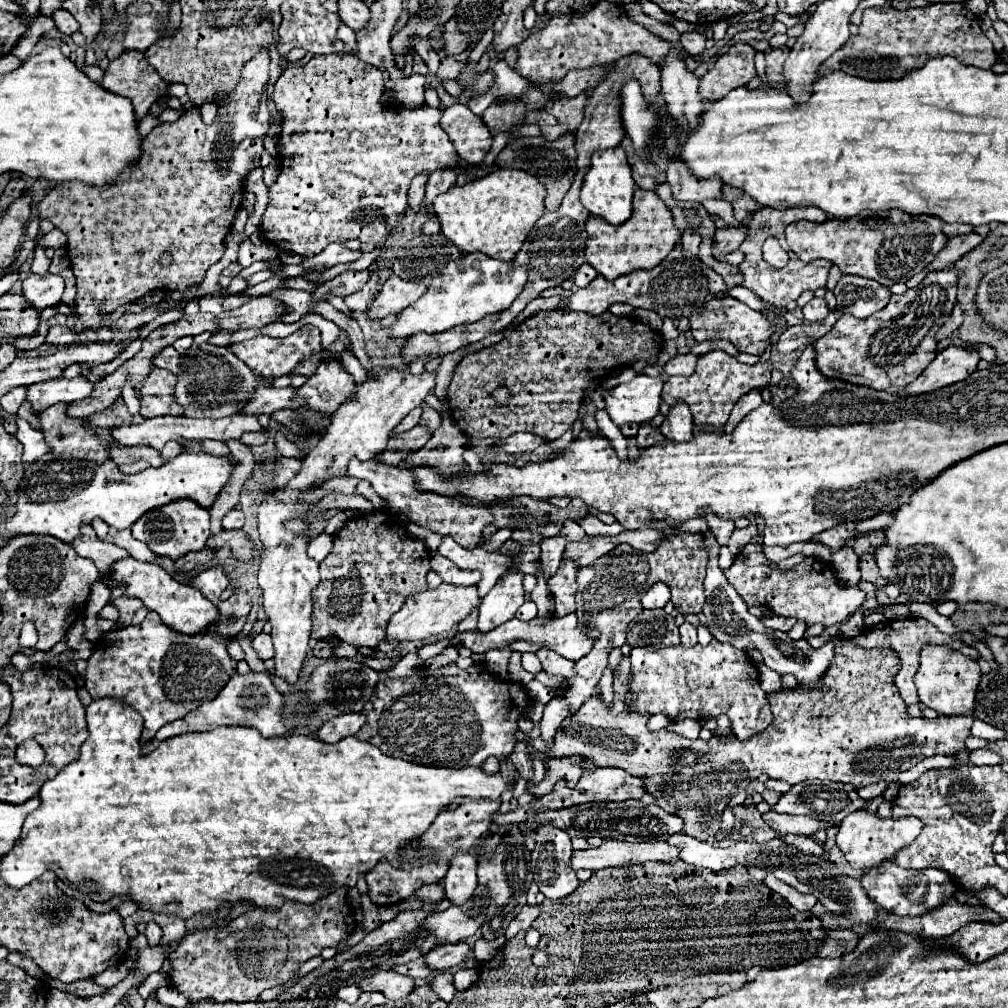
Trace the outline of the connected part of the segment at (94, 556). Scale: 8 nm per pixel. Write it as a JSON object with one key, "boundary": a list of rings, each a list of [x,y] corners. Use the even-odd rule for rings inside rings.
{"boundary":[[[82,526],[80,532],[82,534],[72,542],[72,546],[80,556],[90,558],[100,568],[100,576],[106,576],[106,572],[110,572],[110,564],[128,556],[128,550],[110,542],[102,542],[92,526]]]}

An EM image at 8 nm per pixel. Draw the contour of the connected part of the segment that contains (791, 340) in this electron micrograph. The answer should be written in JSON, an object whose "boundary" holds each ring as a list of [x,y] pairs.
{"boundary":[[[834,308],[834,310],[830,310],[830,314],[822,320],[822,322],[814,322],[814,324],[798,324],[798,326],[788,326],[782,334],[780,334],[780,338],[778,338],[778,342],[776,342],[776,350],[778,350],[778,354],[780,356],[786,356],[786,354],[790,354],[790,352],[794,352],[794,350],[798,350],[798,348],[802,348],[802,346],[808,346],[808,344],[812,344],[816,338],[820,338],[820,336],[824,336],[828,330],[832,330],[832,326],[834,326],[834,322],[838,320],[838,310]]]}

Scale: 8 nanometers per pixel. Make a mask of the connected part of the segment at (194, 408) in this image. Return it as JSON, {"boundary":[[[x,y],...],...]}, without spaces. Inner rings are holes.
{"boundary":[[[202,342],[200,346],[192,346],[184,356],[182,356],[182,364],[180,364],[180,374],[176,374],[176,386],[174,386],[174,396],[176,402],[184,408],[184,416],[190,418],[224,418],[224,416],[232,416],[242,412],[244,404],[250,400],[250,396],[254,396],[256,388],[264,384],[262,376],[256,376],[254,370],[250,370],[240,358],[236,358],[228,348],[224,346],[214,346],[208,342]]]}

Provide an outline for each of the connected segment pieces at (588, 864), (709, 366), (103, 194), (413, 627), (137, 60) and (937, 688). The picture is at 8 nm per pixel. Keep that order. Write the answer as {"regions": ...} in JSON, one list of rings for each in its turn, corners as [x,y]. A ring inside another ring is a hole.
{"regions":[[[[610,838],[604,840],[600,846],[588,846],[586,850],[572,850],[570,866],[576,872],[578,868],[602,870],[610,866],[644,864],[648,860],[660,860],[660,862],[678,860],[678,848],[670,846],[664,840],[626,842]]],[[[714,350],[708,354],[698,356],[696,362],[696,372],[692,376],[672,376],[664,384],[662,390],[662,400],[666,400],[670,406],[676,400],[684,400],[690,406],[690,412],[694,416],[696,424],[710,424],[710,426],[724,426],[734,404],[738,398],[752,388],[764,388],[770,386],[770,372],[772,372],[772,362],[758,362],[758,364],[742,364],[738,358]]],[[[262,50],[258,52],[258,56],[254,56],[250,62],[244,64],[242,68],[242,78],[238,82],[238,86],[232,90],[230,94],[230,100],[226,106],[218,108],[218,118],[214,120],[212,126],[206,126],[198,114],[198,110],[188,110],[184,112],[176,122],[162,122],[158,124],[142,142],[142,158],[138,160],[138,164],[134,164],[134,168],[128,168],[118,180],[114,180],[112,188],[108,190],[98,190],[94,186],[86,186],[82,182],[66,182],[66,184],[60,184],[60,186],[54,186],[46,196],[44,200],[38,204],[38,218],[40,220],[50,220],[58,230],[62,230],[66,236],[68,236],[68,244],[66,244],[66,254],[68,254],[68,260],[70,260],[70,266],[72,266],[72,272],[76,276],[76,314],[84,318],[84,326],[86,328],[94,328],[98,326],[104,316],[112,310],[116,310],[120,304],[128,304],[128,302],[136,302],[140,300],[142,296],[146,296],[148,292],[152,290],[186,290],[188,286],[196,284],[196,282],[202,282],[204,280],[204,274],[206,270],[218,262],[224,254],[224,238],[226,234],[230,232],[230,226],[232,226],[232,218],[234,214],[238,212],[240,208],[240,202],[242,202],[242,178],[256,166],[260,166],[260,156],[264,152],[264,134],[268,132],[268,126],[270,126],[270,114],[268,114],[268,108],[266,108],[266,86],[268,86],[268,62],[270,62],[270,56],[268,56],[268,50]],[[162,252],[170,252],[172,254],[172,266],[170,268],[162,268],[158,264],[158,258],[162,256]]],[[[440,584],[434,590],[418,592],[414,596],[408,596],[404,606],[390,618],[386,626],[386,638],[388,640],[424,640],[428,636],[438,636],[442,632],[452,630],[460,620],[470,616],[480,604],[478,586],[452,586],[452,584]]],[[[122,52],[112,60],[104,72],[102,86],[114,94],[130,98],[136,120],[140,120],[154,102],[166,98],[170,88],[170,84],[150,68],[144,52]]],[[[924,646],[920,654],[920,668],[914,676],[914,682],[920,700],[938,714],[970,714],[974,710],[976,688],[980,682],[980,666],[976,660],[946,646]]]]}

